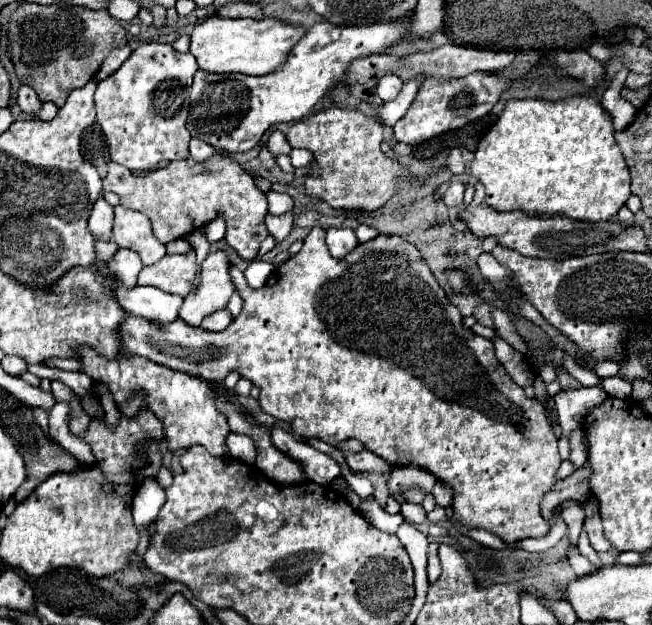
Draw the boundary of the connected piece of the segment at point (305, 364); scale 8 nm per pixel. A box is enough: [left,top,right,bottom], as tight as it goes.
[120,226,562,544]

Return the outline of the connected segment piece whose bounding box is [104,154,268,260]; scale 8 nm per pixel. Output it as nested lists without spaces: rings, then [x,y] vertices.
[[[228,154],[214,156],[214,160],[206,160],[206,164],[198,164],[188,156],[186,160],[170,162],[164,168],[140,176],[110,162],[108,176],[104,178],[104,192],[118,194],[124,208],[144,212],[152,220],[154,236],[164,244],[206,226],[218,214],[226,220],[226,244],[244,260],[256,260],[258,248],[268,236],[264,224],[264,216],[268,214],[266,194],[256,186],[254,176]]]

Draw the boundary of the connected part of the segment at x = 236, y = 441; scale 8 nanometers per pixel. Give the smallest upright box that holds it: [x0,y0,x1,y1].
[228,434,256,464]

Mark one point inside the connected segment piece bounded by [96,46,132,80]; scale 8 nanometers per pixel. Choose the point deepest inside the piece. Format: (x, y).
(115, 59)

